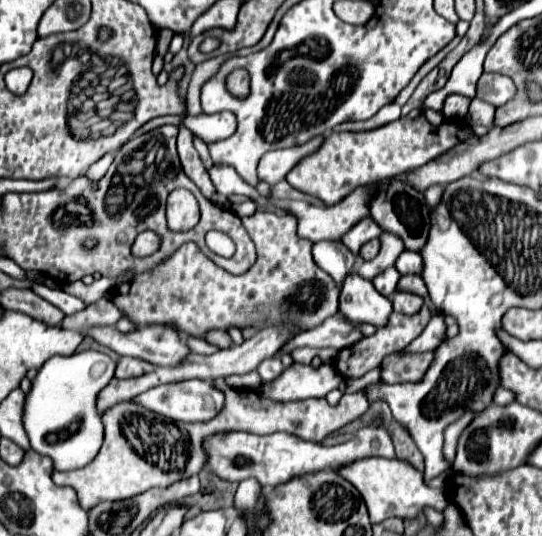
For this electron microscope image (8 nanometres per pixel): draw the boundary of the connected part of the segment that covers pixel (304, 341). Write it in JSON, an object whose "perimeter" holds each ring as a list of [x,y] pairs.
{"perimeter":[[[336,314],[324,322],[324,326],[318,326],[316,330],[306,330],[294,334],[282,350],[276,354],[278,358],[282,354],[290,354],[296,348],[314,348],[314,350],[324,350],[324,348],[334,348],[342,350],[344,346],[352,346],[352,342],[358,342],[362,334],[356,330],[356,324],[346,322],[342,314]]]}

